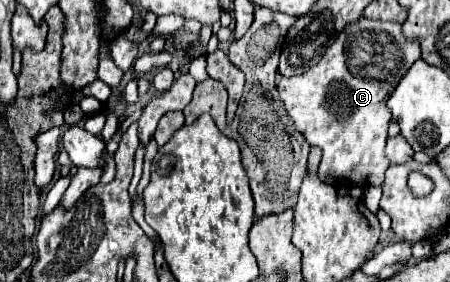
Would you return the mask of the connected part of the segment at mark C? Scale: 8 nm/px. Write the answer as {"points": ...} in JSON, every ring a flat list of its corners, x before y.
{"points":[[359,19,347,25,335,39,335,43,325,51,323,59,311,67,303,75,283,77,277,85,279,97,285,103,285,109,309,145,321,147,323,159,319,165,319,177,327,185,333,187,381,187,385,179,385,169,389,161,385,157,385,141,387,141,387,127,391,121,391,113,387,109,387,99,393,93,397,81,401,81,403,73,421,57,419,45,409,43,403,33,401,25,387,23,387,21,371,21]]}

